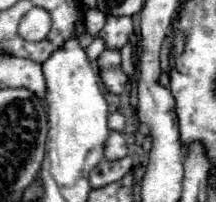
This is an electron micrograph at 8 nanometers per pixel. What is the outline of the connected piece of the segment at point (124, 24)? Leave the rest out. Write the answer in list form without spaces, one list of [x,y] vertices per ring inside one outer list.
[[[109,16],[105,26],[99,30],[97,38],[105,42],[105,48],[121,50],[129,42],[131,32],[133,32],[133,20],[129,16]]]

